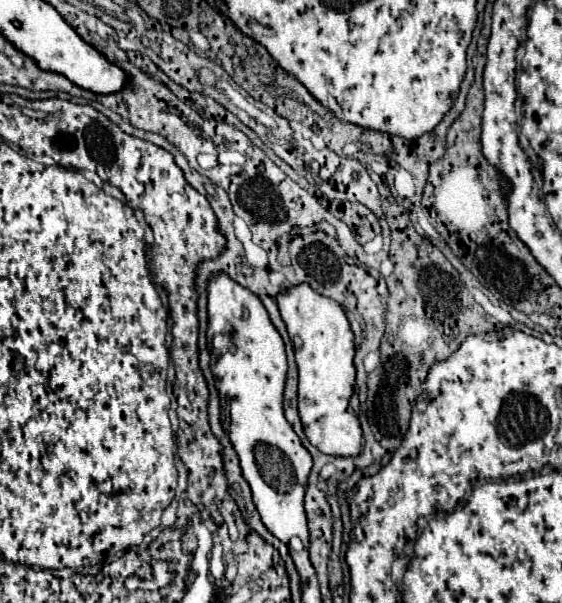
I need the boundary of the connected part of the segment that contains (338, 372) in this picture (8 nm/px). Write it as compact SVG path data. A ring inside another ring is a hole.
M296 285L278 295L280 315L290 337L302 339L302 349L296 351L298 363L298 413L306 437L326 455L356 457L362 451L362 429L358 421L360 401L356 393L354 367L354 333L342 307L316 291L310 285Z

